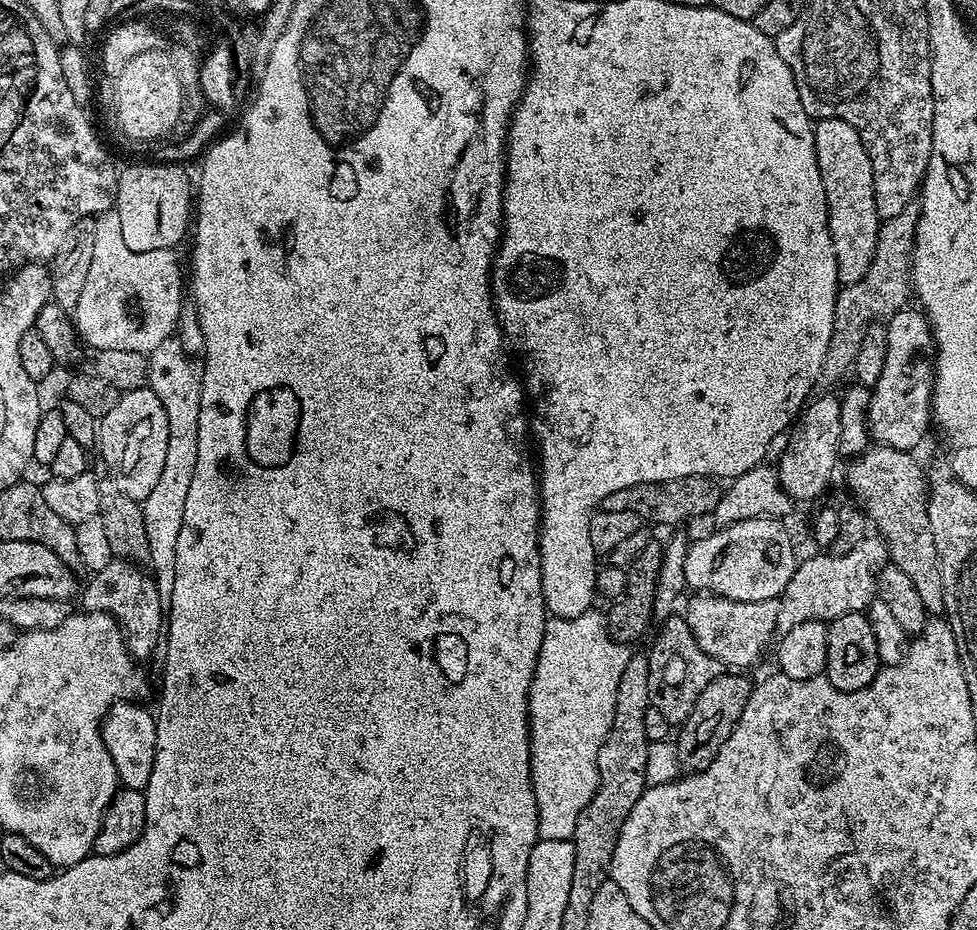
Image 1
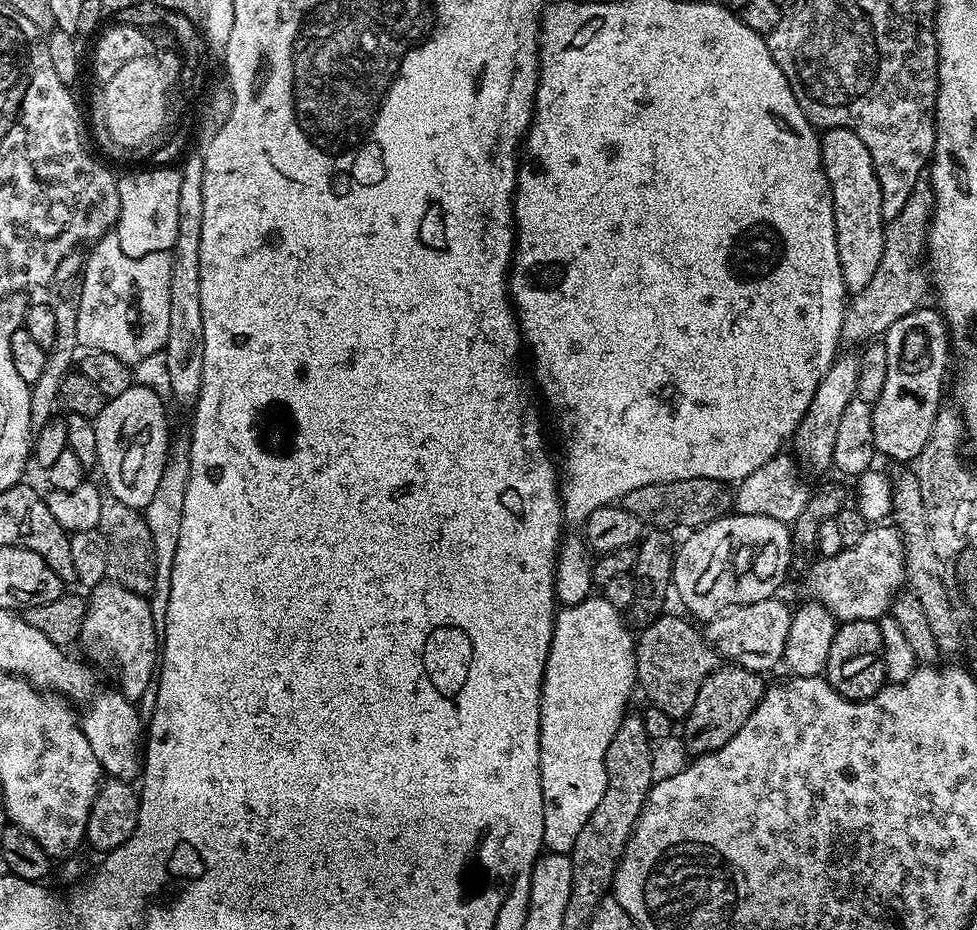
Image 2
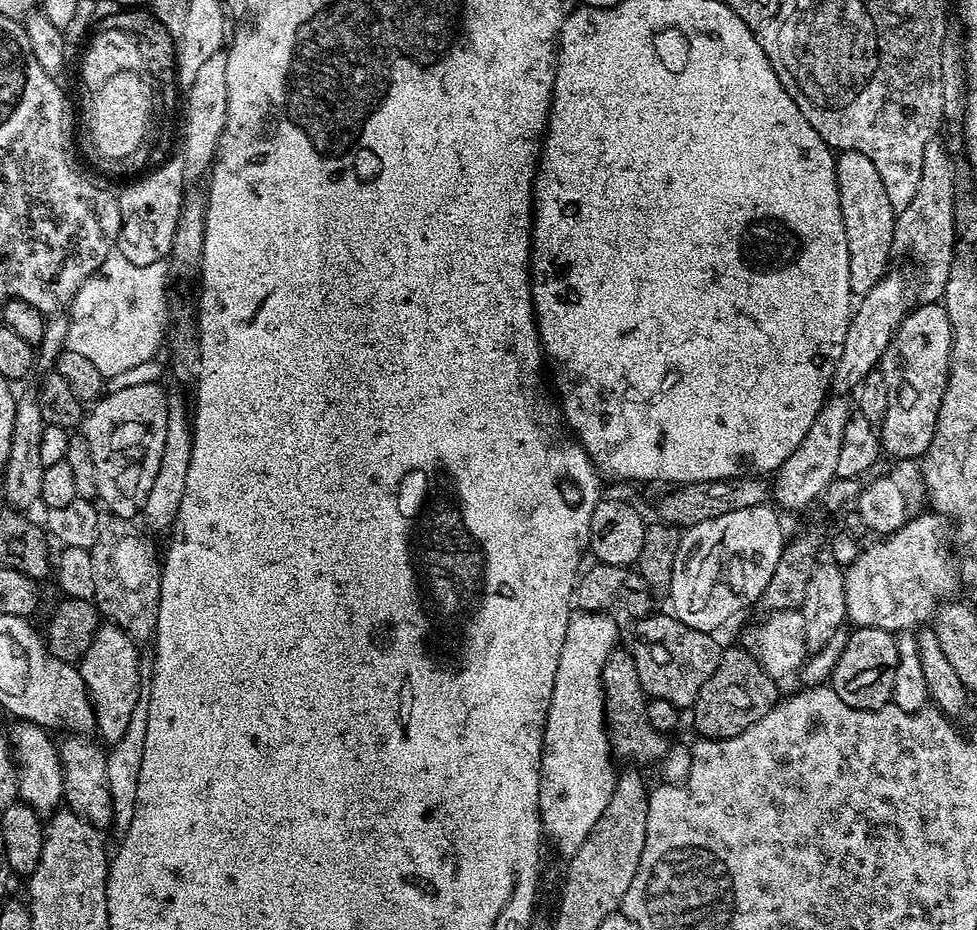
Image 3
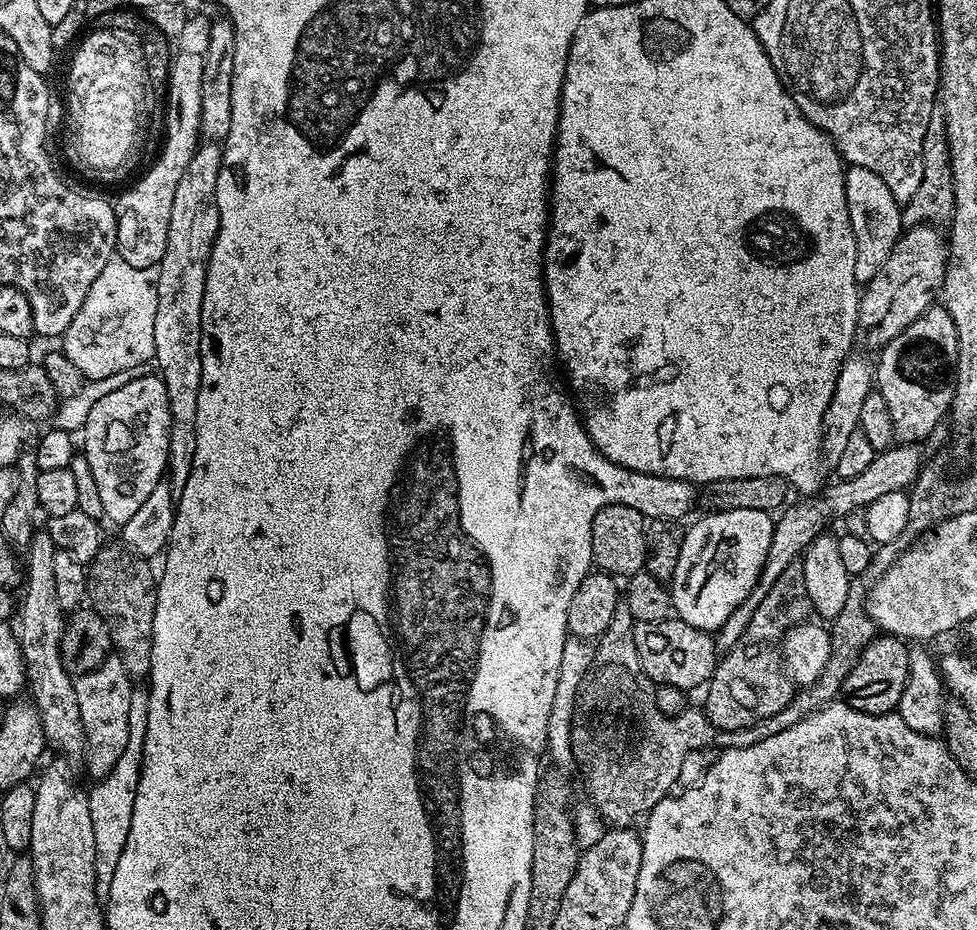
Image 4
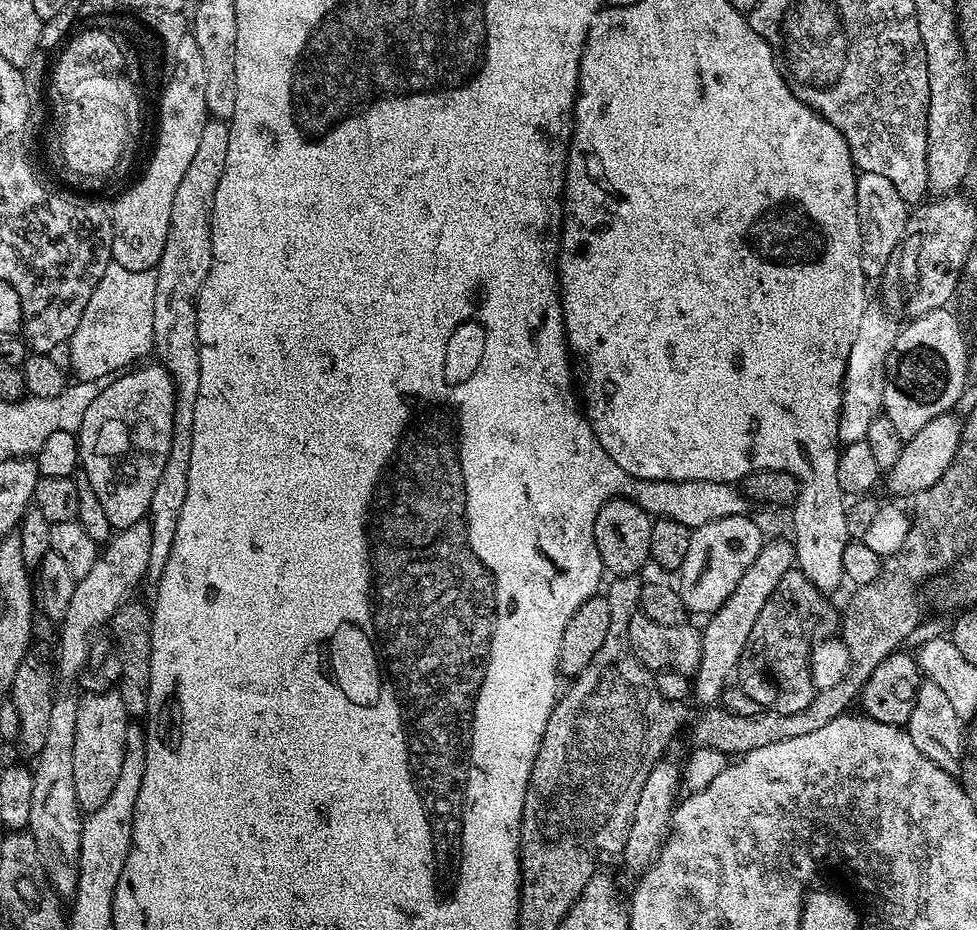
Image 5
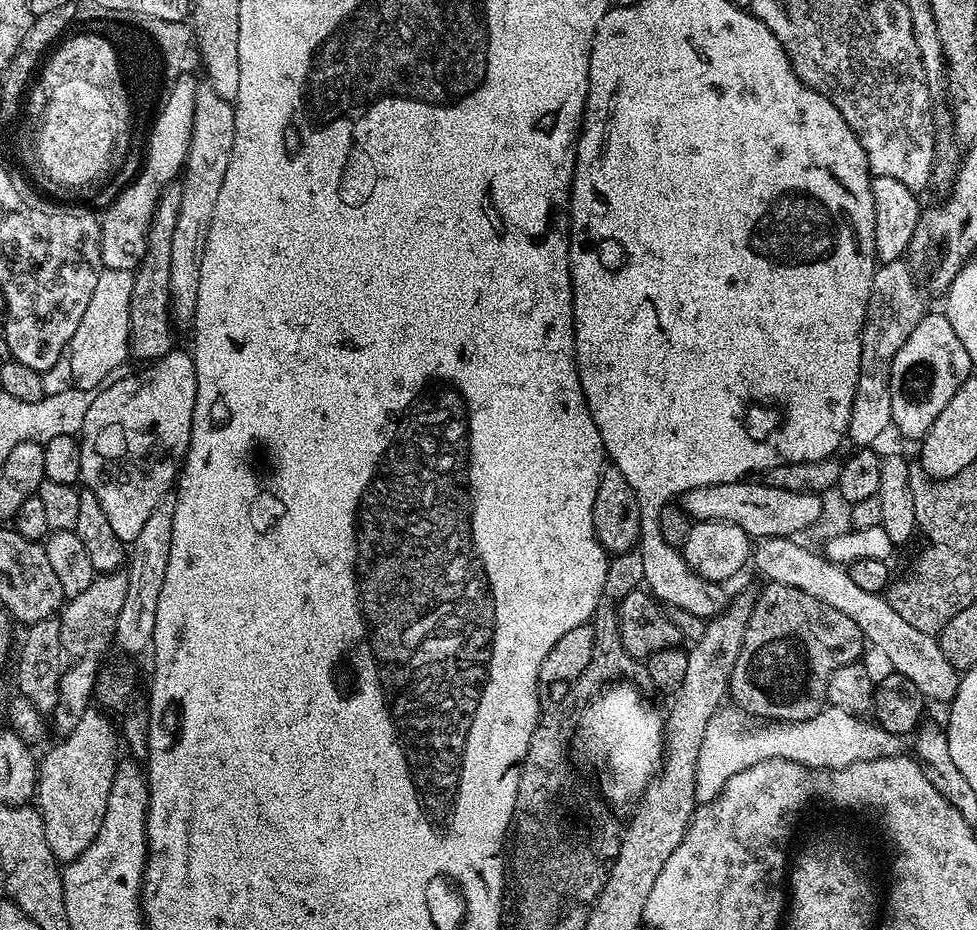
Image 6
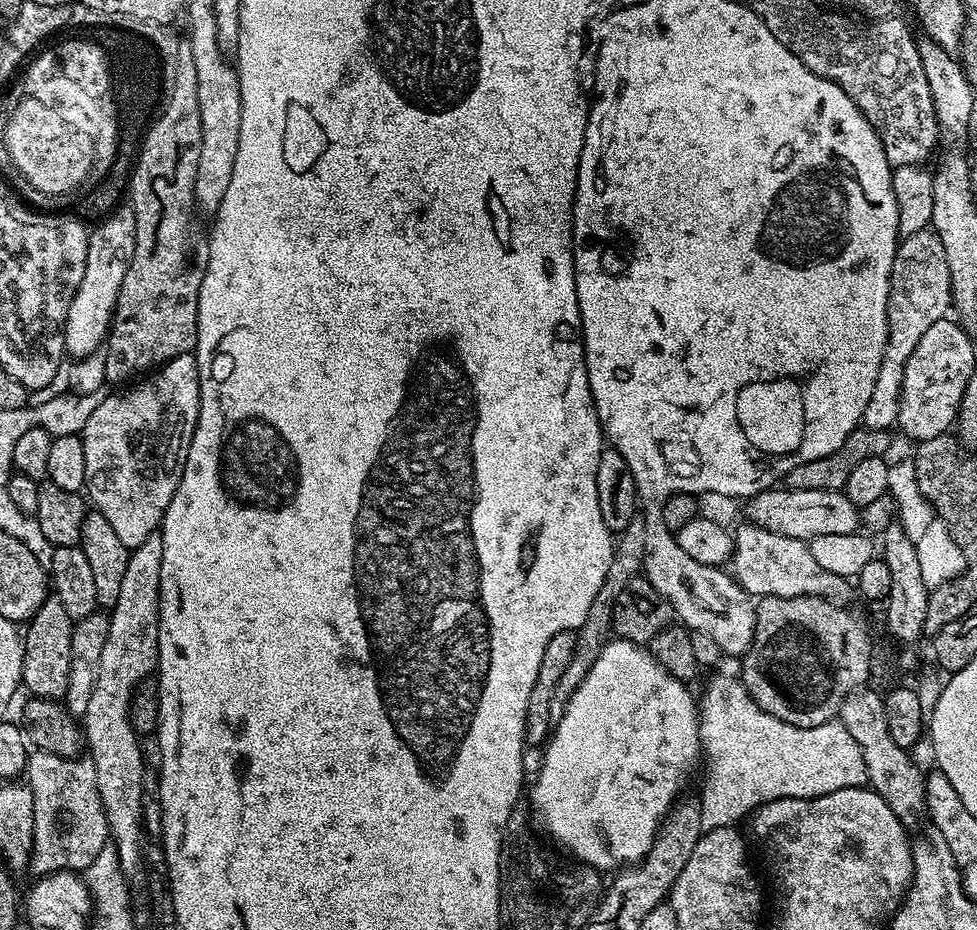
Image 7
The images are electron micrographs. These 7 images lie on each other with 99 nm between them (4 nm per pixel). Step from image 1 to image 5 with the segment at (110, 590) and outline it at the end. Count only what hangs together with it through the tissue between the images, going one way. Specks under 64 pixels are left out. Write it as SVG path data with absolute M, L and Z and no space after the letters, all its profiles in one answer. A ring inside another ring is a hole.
M119 691L88 692L80 696L78 722L74 738L74 790L76 802L85 813L106 802L114 781L122 771L122 754L126 750L126 730L130 717Z

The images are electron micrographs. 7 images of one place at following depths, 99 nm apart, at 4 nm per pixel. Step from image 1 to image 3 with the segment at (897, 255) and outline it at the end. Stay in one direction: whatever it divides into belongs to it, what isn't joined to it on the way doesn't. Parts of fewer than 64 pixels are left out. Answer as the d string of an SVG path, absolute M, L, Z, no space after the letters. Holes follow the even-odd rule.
M937 138L926 142L926 151L922 153L922 178L918 182L918 190L914 193L914 199L910 206L896 214L894 222L894 238L892 239L893 249L899 252L912 252L916 264L920 267L920 289L915 289L914 296L920 304L934 304L943 301L946 290L946 278L950 278L952 262L958 255L958 229L956 226L956 168L944 149L943 139Z

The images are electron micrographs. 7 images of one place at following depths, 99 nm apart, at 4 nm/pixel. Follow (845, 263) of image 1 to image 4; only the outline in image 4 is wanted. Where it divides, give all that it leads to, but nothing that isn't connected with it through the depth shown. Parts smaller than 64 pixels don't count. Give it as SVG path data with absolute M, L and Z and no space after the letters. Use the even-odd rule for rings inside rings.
M851 165L844 173L844 189L846 190L846 206L850 210L850 226L854 230L856 243L856 261L854 274L856 283L867 286L882 270L886 258L896 251L902 240L902 206L890 194L886 182L868 170L866 166Z

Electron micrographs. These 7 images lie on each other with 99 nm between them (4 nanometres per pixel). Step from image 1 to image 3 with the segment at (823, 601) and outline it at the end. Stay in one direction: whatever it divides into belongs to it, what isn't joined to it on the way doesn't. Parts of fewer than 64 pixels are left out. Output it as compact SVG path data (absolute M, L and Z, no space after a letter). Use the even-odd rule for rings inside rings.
M931 510L925 512L925 516L906 519L896 532L877 539L877 544L861 547L851 564L843 569L848 620L854 622L856 628L881 628L893 634L919 629L927 625L941 603L953 595L951 592L956 584L958 586L958 568L948 557L948 544L944 541L945 521Z

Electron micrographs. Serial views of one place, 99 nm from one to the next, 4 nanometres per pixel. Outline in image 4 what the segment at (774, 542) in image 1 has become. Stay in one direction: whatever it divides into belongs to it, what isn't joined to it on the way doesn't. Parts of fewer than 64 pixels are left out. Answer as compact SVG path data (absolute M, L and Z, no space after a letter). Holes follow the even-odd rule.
M726 510L710 512L701 517L701 520L692 529L689 527L684 534L682 554L678 558L678 566L674 566L670 581L671 611L690 626L711 633L724 625L726 618L734 614L736 607L756 587L770 550L774 520L769 513L762 510Z

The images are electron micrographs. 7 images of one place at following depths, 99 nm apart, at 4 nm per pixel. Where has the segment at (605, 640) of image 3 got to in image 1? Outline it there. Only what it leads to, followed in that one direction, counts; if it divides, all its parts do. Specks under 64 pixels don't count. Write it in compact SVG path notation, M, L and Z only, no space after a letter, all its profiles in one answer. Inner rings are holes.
M590 610L586 614L578 614L578 618L562 618L552 616L545 619L542 646L539 647L538 662L532 672L531 688L528 691L528 737L531 748L531 784L534 790L535 806L538 810L539 837L543 840L571 840L578 826L578 814L590 806L590 798L594 798L596 788L600 784L598 778L598 750L608 740L611 715L605 712L588 712L584 720L576 720L572 728L564 732L568 744L552 737L552 700L605 700L611 702L618 698L618 682L622 682L622 670L626 670L626 662L630 655L629 645L619 644L608 633L608 622L603 611Z

